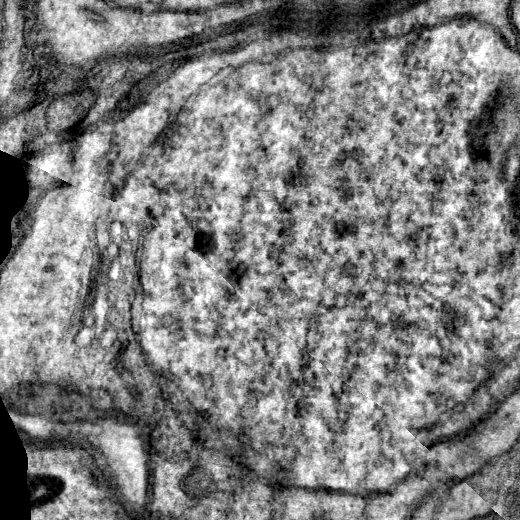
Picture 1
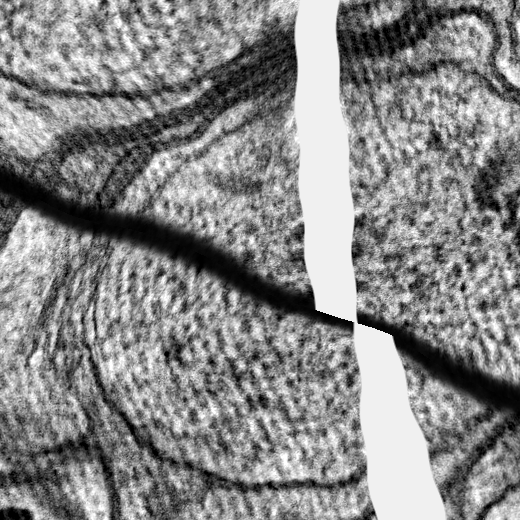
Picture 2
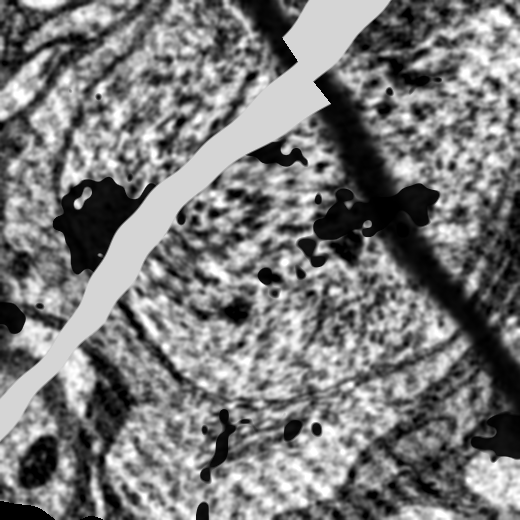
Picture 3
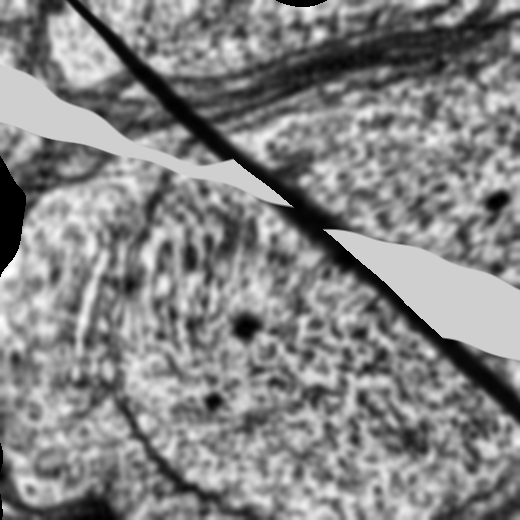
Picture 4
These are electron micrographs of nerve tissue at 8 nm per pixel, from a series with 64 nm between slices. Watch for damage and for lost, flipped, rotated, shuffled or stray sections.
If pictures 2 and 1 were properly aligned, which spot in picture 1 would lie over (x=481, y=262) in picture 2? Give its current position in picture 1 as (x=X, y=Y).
(x=476, y=222)

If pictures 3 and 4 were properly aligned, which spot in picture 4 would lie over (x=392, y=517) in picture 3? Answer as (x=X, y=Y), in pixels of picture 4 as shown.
(x=24, y=148)

